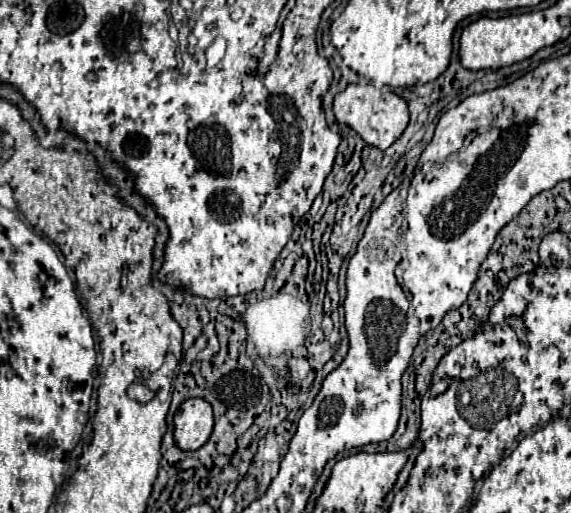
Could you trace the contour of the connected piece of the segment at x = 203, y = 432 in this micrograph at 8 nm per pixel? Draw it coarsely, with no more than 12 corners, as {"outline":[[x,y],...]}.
{"outline":[[189,398],[173,424],[175,444],[201,448],[213,432],[213,410]]}

